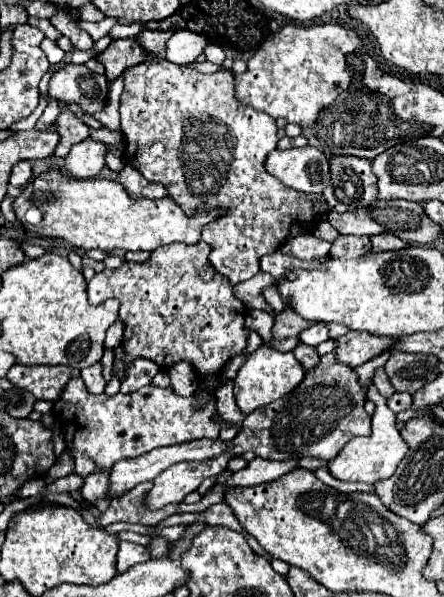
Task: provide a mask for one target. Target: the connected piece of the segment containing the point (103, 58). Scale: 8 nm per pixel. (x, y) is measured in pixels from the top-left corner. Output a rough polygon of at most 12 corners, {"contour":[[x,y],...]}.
{"contour":[[114,40],[96,56],[116,80],[126,68],[148,60],[138,44]]}

